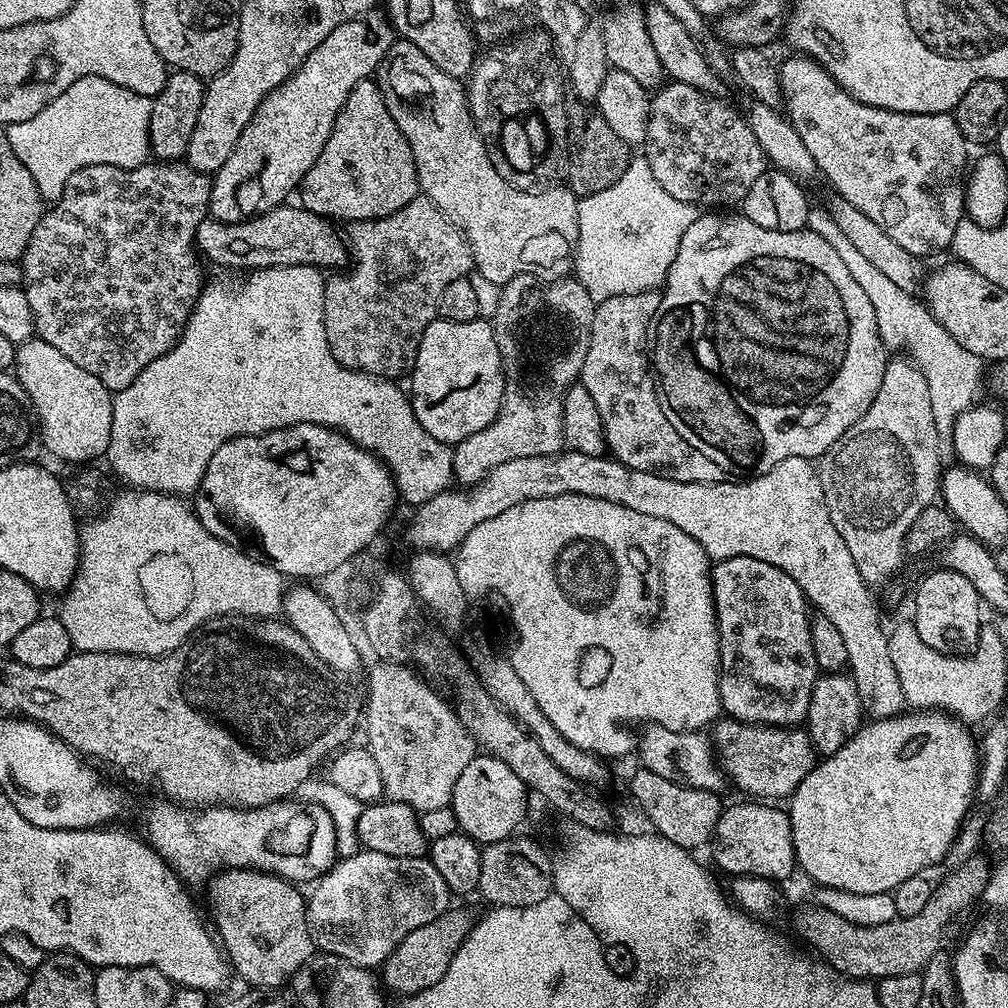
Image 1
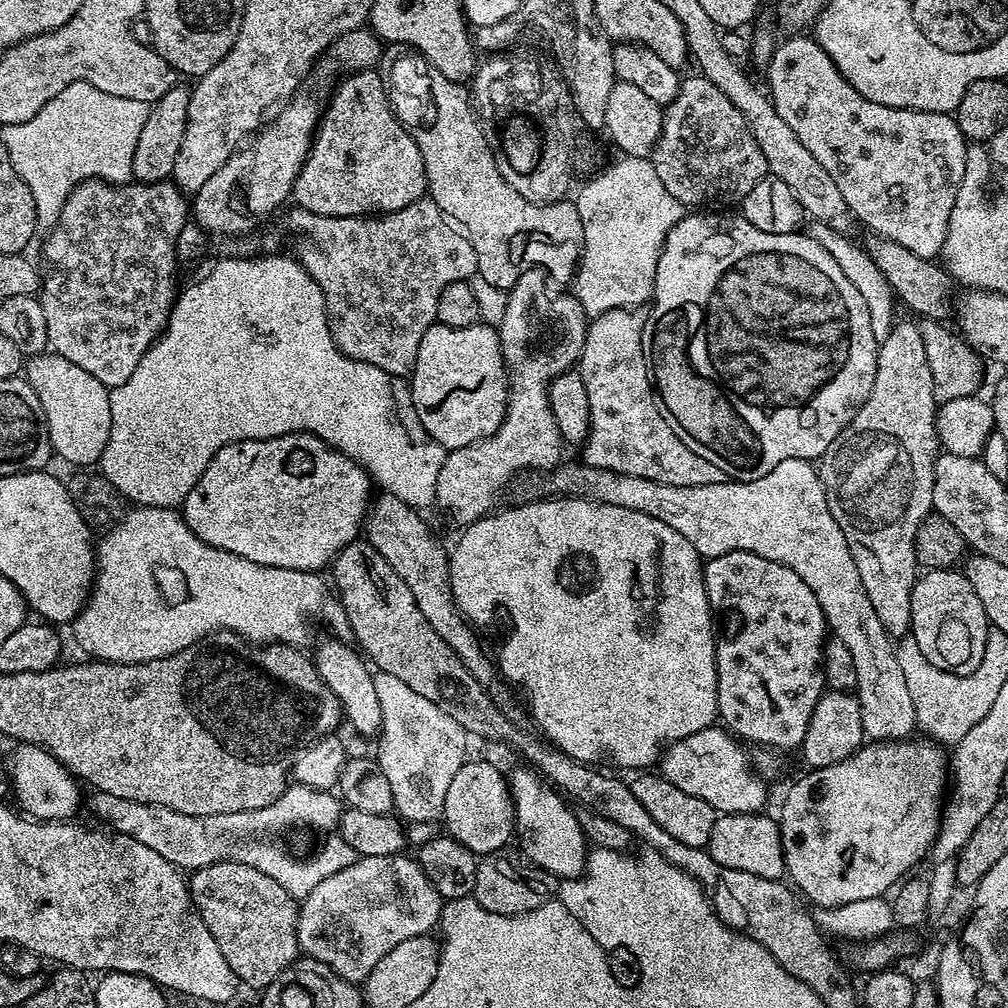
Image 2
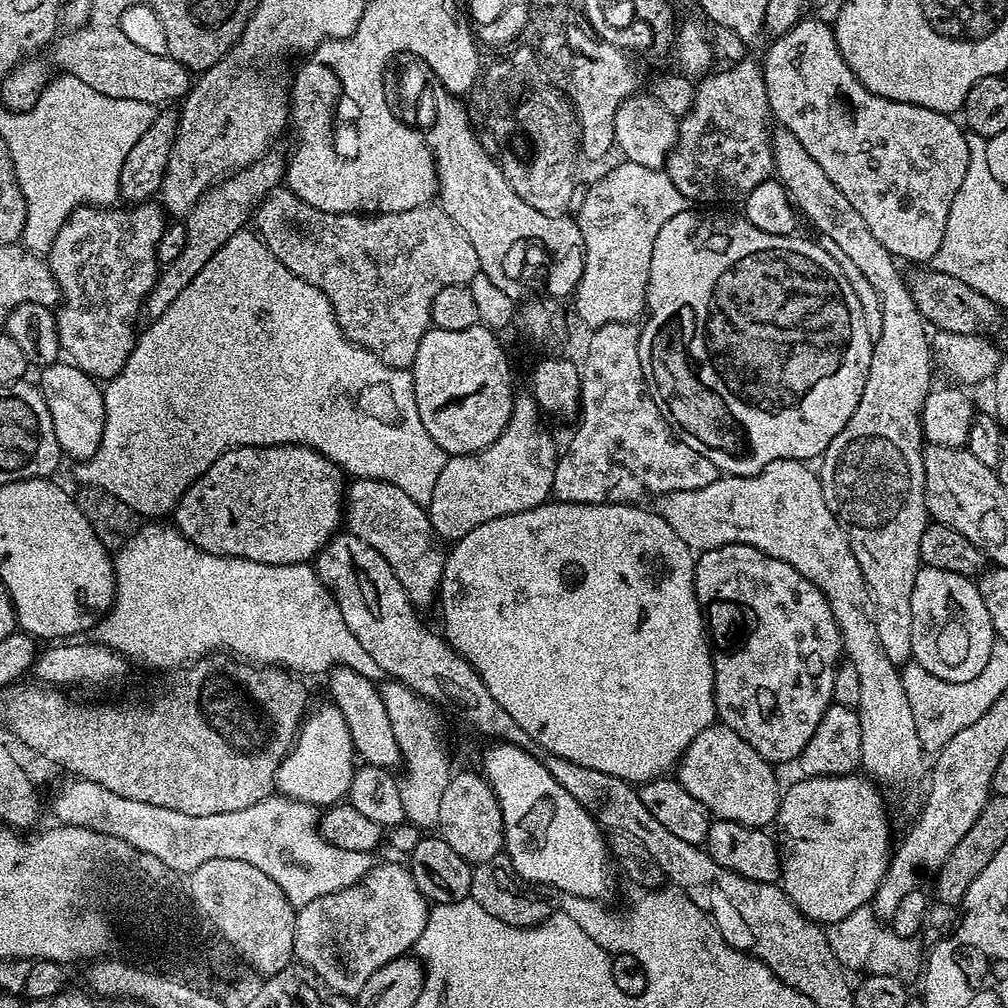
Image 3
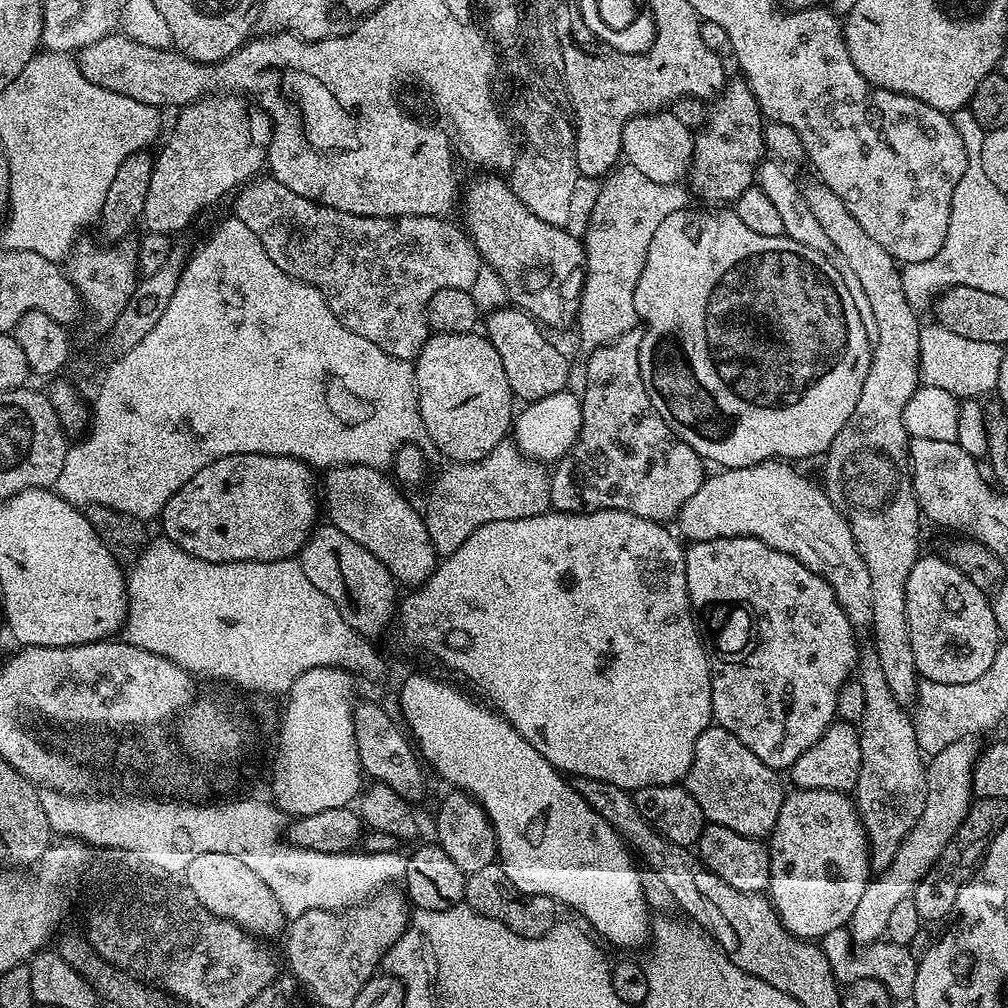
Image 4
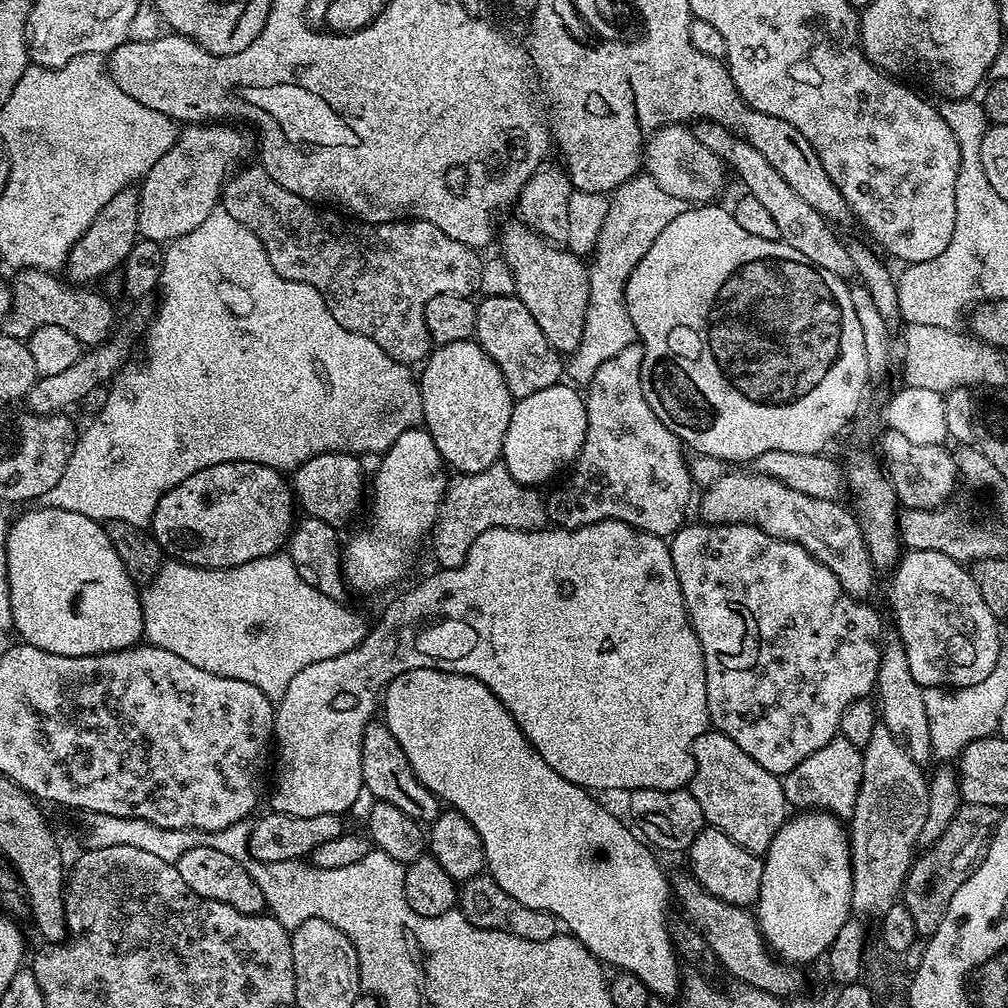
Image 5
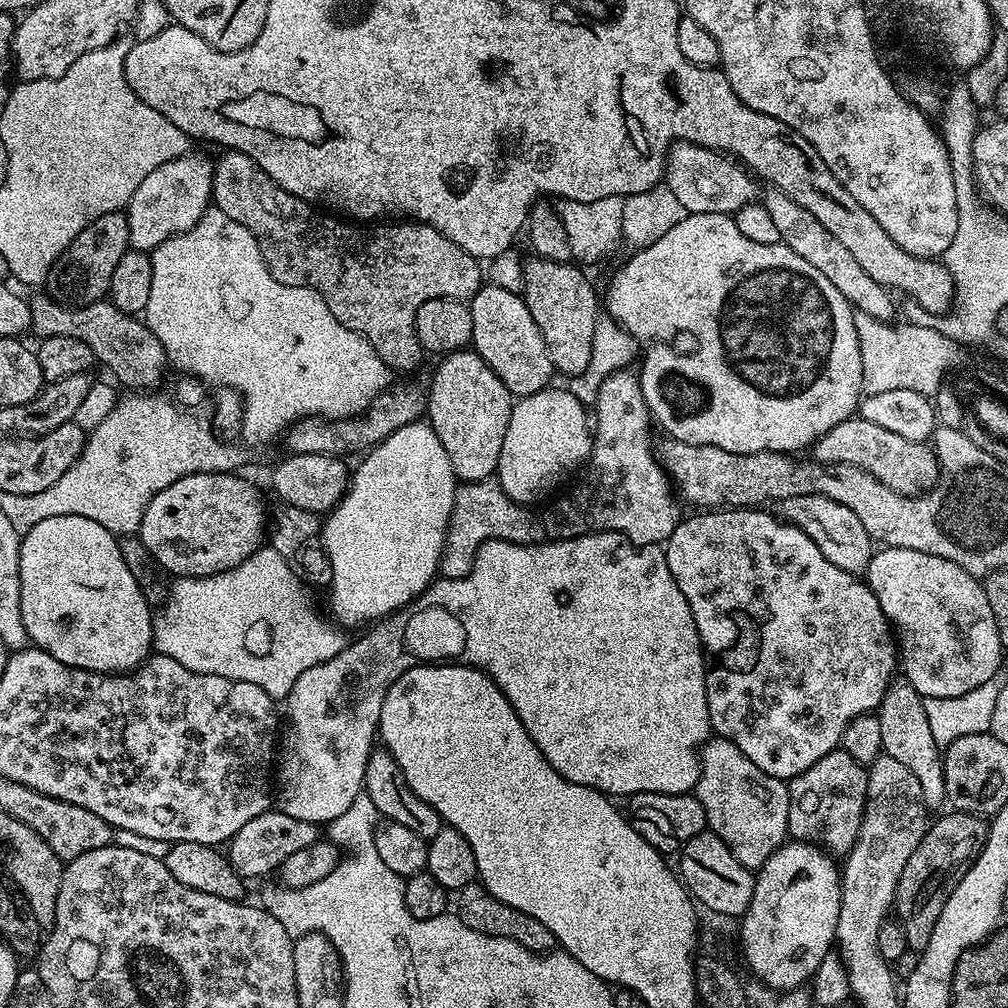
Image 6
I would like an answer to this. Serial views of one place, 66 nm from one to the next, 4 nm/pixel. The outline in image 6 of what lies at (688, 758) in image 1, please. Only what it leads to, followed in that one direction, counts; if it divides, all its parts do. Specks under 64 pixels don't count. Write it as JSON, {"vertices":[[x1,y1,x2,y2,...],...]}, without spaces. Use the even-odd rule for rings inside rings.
{"vertices":[[712,738,700,749,700,777,694,789,708,819,707,827,747,868,759,870,788,836,787,783,754,766,734,742]]}

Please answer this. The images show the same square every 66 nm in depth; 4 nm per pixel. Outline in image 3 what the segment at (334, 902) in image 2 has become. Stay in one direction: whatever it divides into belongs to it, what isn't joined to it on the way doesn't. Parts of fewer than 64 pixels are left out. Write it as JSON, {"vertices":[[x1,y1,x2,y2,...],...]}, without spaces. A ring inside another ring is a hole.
{"vertices":[[373,863,372,868,366,875,361,878,359,884,351,884,342,890,338,890,334,894,326,894,314,898,309,904,303,904,296,914,296,925,294,926,294,956,301,964,305,964,309,970,320,980,321,985,329,993,338,996,347,996,355,998,362,990,362,986,366,986,366,981,370,979,370,974,374,974,374,970,378,970,382,966,386,966,386,962,397,960,398,957,405,955,415,945,417,938,422,934,422,930,426,928,428,914,430,911,430,901,422,894,422,890,418,890,418,886,414,886,414,878,408,873,407,867,403,863,400,864,380,864]]}

